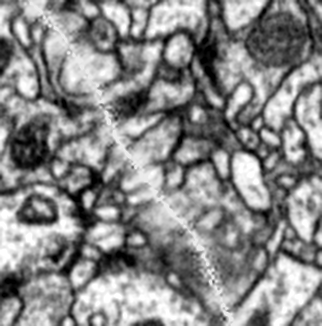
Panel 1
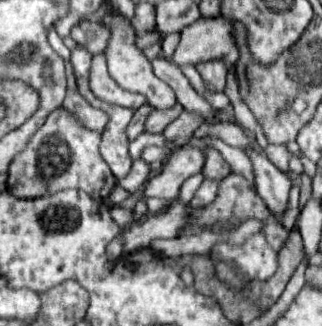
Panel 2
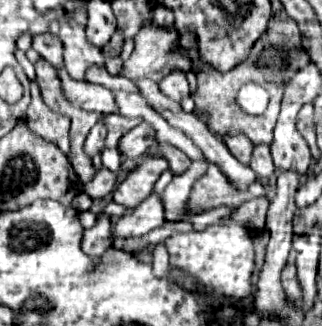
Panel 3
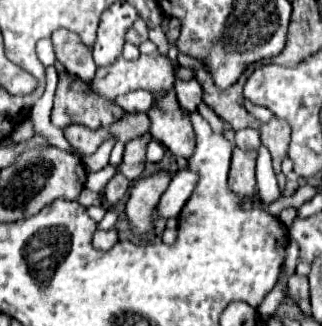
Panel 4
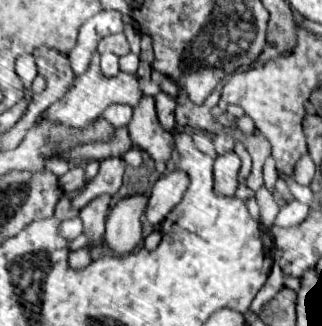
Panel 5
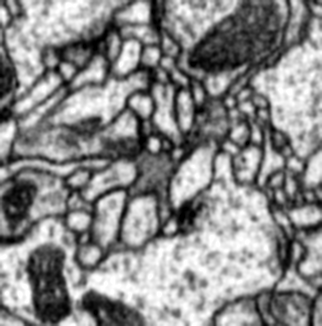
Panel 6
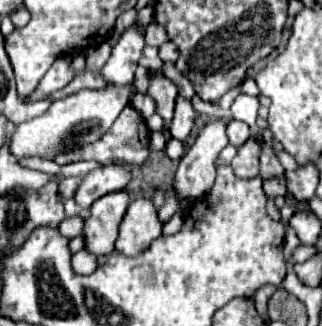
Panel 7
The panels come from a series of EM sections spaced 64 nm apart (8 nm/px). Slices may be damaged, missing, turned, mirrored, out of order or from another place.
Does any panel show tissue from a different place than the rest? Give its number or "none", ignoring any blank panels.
none

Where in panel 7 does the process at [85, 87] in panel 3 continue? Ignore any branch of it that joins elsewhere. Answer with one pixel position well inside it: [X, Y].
[145, 104]

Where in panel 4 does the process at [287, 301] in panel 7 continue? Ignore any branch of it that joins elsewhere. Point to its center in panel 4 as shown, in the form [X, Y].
[299, 290]

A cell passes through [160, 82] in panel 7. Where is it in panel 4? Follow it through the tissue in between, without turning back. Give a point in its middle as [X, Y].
[168, 123]

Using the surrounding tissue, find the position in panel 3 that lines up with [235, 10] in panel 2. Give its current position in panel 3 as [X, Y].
[193, 9]

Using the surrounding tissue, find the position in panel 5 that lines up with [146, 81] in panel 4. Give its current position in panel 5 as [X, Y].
[125, 92]

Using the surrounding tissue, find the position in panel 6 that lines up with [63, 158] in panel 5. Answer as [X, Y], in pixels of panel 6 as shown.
[82, 146]

